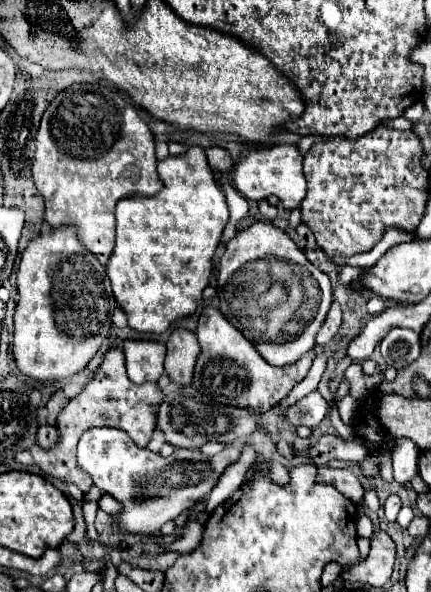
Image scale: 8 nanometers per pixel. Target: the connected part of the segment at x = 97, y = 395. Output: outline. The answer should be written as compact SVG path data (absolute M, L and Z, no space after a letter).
M112 347L112 349L108 349L94 379L84 387L82 393L78 393L74 399L70 399L70 403L60 411L58 421L56 421L58 435L60 435L56 447L46 451L46 449L34 445L30 449L32 457L44 473L48 473L52 477L58 475L64 481L72 481L80 487L82 493L86 493L92 487L92 479L76 463L76 447L78 447L78 439L82 437L82 433L88 431L90 427L120 427L132 437L132 441L138 447L146 447L152 439L152 431L154 431L154 423L156 423L152 407L160 405L162 401L164 401L164 395L156 383L136 385L128 379L126 369L124 369L124 351L120 347Z

